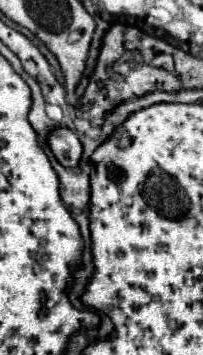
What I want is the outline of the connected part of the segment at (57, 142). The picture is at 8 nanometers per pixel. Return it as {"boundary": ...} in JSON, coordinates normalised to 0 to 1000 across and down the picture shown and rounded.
{"boundary":[[[276,361],[246,377],[236,406],[256,417],[256,434],[276,439],[276,451],[305,468],[384,473],[384,451],[404,445],[404,406],[394,406],[374,372],[355,372],[335,361]]]}

